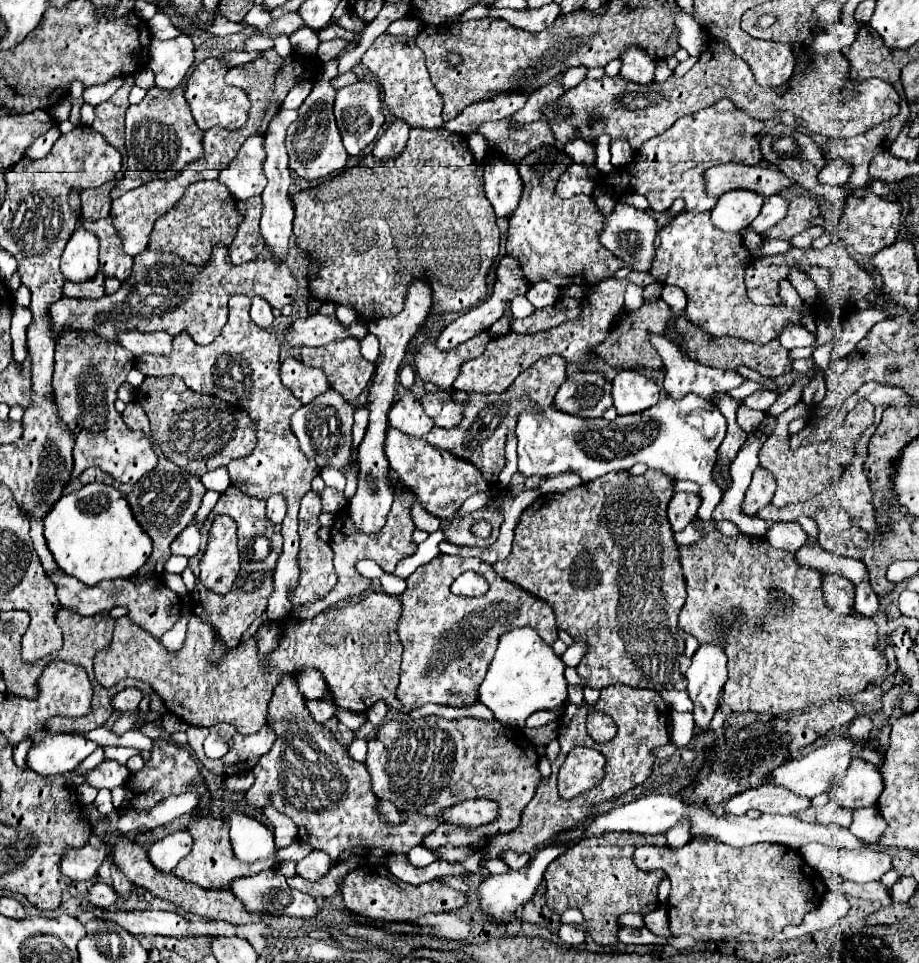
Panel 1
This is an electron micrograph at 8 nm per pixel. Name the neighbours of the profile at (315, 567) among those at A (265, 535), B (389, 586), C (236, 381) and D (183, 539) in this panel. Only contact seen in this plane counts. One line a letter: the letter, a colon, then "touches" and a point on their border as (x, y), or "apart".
A: apart
B: apart
C: touches (299, 550)
D: apart

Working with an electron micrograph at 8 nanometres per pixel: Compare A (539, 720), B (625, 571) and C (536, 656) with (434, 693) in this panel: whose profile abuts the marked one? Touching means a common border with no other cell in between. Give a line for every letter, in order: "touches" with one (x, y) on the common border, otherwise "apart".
A: apart
B: touches (529, 593)
C: touches (497, 646)

